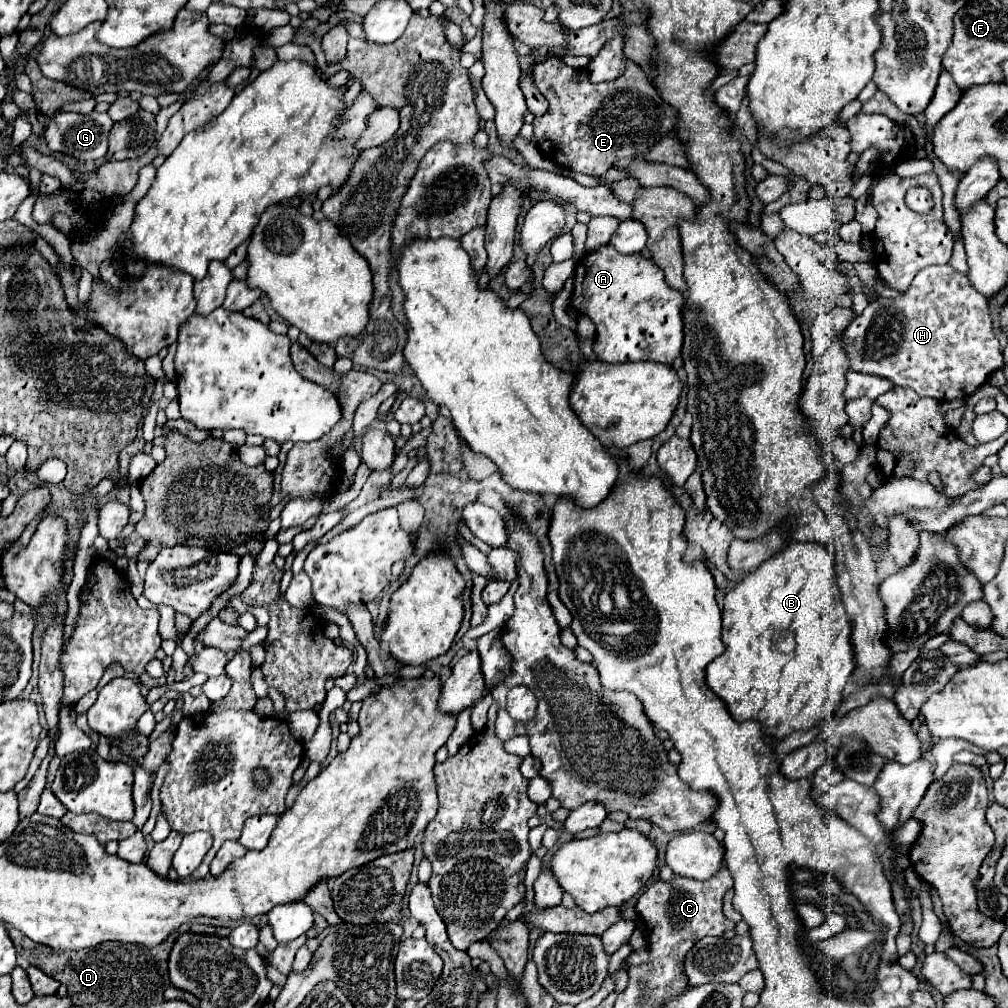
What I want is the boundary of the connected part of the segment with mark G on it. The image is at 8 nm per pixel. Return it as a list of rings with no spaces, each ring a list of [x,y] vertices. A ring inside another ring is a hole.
[[[93,110],[89,114],[57,112],[45,128],[45,142],[53,152],[63,152],[63,154],[69,154],[69,156],[81,158],[81,160],[97,160],[107,154],[111,128],[113,128],[113,120],[109,118],[109,114],[101,114],[97,110]]]

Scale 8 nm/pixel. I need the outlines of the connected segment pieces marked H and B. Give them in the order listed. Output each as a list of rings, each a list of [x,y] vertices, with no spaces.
[[[949,264],[945,266],[927,266],[925,270],[921,270],[907,292],[903,292],[901,296],[897,298],[873,298],[869,302],[869,306],[863,310],[861,316],[857,316],[845,330],[845,352],[849,354],[849,360],[851,360],[851,370],[857,370],[857,372],[865,372],[865,374],[875,374],[875,376],[883,376],[883,378],[889,378],[893,384],[897,386],[909,386],[913,388],[919,396],[929,396],[929,398],[935,398],[939,402],[949,402],[949,400],[965,400],[969,398],[971,394],[977,392],[977,388],[981,384],[985,384],[985,380],[999,368],[1003,368],[1003,354],[1001,354],[1001,346],[999,346],[999,340],[995,338],[995,332],[993,332],[993,322],[991,322],[991,316],[989,316],[989,306],[987,306],[987,300],[977,294],[977,290],[969,284],[967,280],[967,274],[963,272],[957,272],[955,268],[951,268]]]
[[[799,542],[787,544],[773,558],[765,560],[757,570],[747,574],[733,590],[727,592],[727,596],[723,600],[721,640],[725,644],[725,652],[707,664],[705,680],[707,680],[707,686],[727,704],[727,710],[729,710],[733,720],[737,720],[737,722],[757,720],[757,722],[761,722],[763,732],[769,738],[783,740],[795,730],[811,730],[819,720],[829,718],[837,710],[837,706],[841,704],[843,688],[845,688],[845,684],[847,684],[847,680],[849,680],[849,676],[853,674],[853,668],[855,668],[853,648],[851,648],[851,624],[847,620],[847,614],[845,614],[845,608],[843,608],[843,602],[841,602],[841,592],[839,592],[837,574],[835,574],[835,562],[833,562],[833,556],[829,554],[829,550],[821,544],[799,544]]]

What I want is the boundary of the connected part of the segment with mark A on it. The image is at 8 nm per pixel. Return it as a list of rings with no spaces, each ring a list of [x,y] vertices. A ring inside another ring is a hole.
[[[607,244],[595,252],[583,254],[575,266],[571,306],[595,322],[597,334],[593,352],[601,362],[623,364],[651,360],[667,366],[673,364],[683,346],[681,304],[683,294],[669,288],[661,268],[641,254],[623,256]]]

